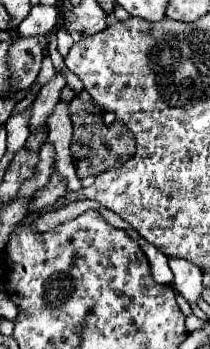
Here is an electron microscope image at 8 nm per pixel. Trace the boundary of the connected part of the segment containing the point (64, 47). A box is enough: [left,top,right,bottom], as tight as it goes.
[58,28,74,58]

